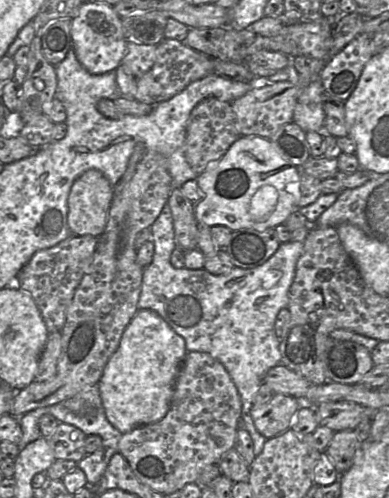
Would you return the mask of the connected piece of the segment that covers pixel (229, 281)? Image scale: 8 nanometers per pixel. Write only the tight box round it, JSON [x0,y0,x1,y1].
[138,203,304,457]

